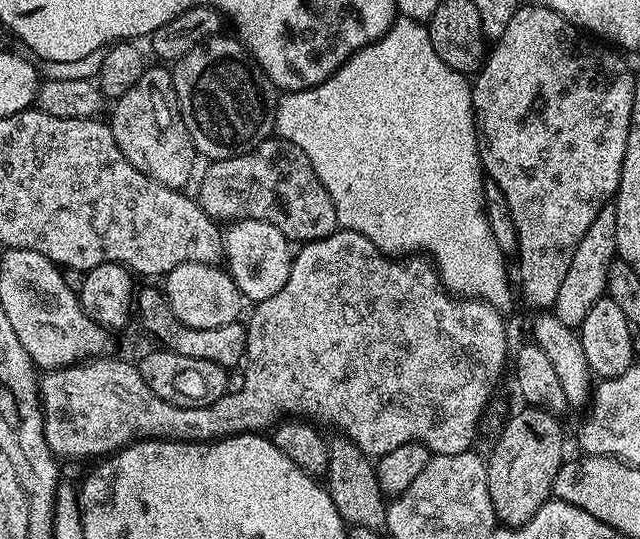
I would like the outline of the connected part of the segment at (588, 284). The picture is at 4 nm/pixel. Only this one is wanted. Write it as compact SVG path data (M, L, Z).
M606 206L599 210L599 214L595 214L595 222L587 226L587 234L579 238L579 246L575 246L575 254L571 254L571 264L567 266L567 274L564 275L551 305L551 311L559 318L559 322L576 329L583 318L587 318L587 310L591 310L591 306L595 306L595 302L606 295L607 272L616 250L615 210L612 206Z

